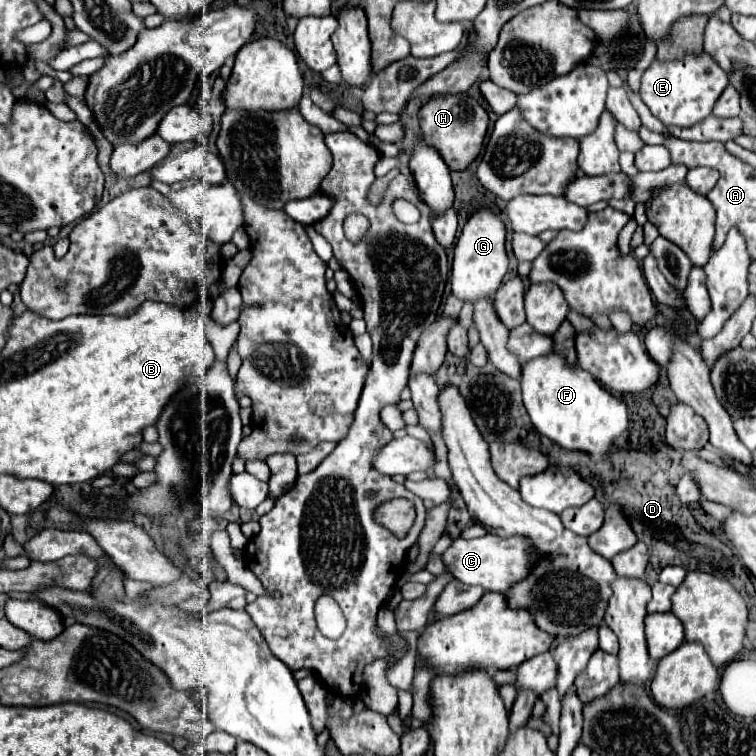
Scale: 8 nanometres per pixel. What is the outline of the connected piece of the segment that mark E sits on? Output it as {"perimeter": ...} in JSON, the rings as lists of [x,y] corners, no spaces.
{"perimeter":[[[686,56],[678,62],[652,62],[652,66],[642,74],[640,98],[650,108],[650,112],[662,124],[692,126],[710,116],[714,100],[722,94],[728,84],[728,74],[708,56]]]}

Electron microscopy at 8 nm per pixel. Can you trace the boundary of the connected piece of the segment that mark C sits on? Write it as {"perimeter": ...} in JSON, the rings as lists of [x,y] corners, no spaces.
{"perimeter":[[[486,534],[476,540],[454,540],[450,548],[442,554],[444,566],[450,568],[452,578],[460,580],[468,586],[482,586],[486,592],[500,592],[504,594],[512,584],[520,582],[528,576],[534,558],[526,554],[526,540],[520,536],[500,538],[496,534]]]}

